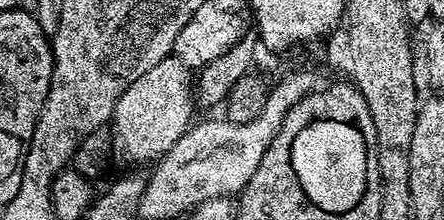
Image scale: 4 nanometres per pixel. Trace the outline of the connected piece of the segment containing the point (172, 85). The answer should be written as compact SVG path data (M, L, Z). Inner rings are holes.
M170 54L163 62L159 62L159 66L151 66L147 74L135 78L135 82L131 82L127 90L123 90L119 102L115 102L111 136L115 141L116 151L118 148L127 159L134 160L137 163L134 165L137 166L145 166L141 164L147 163L148 160L150 162L160 160L167 150L171 150L171 146L175 146L175 142L179 142L181 135L189 131L191 121L194 119L193 108L195 109L194 73L183 62L179 62L176 56Z

